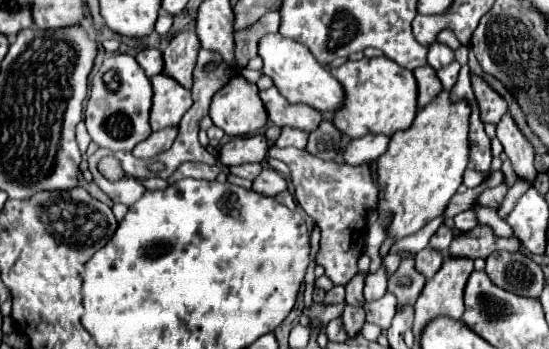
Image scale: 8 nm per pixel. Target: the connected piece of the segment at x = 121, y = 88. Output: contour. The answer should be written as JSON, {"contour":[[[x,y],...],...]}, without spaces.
{"contour":[[[116,53],[104,59],[96,75],[92,77],[90,97],[84,109],[84,121],[92,141],[98,147],[110,151],[132,151],[140,141],[144,141],[152,129],[148,123],[152,105],[152,85],[144,75],[138,61],[128,53]]]}

